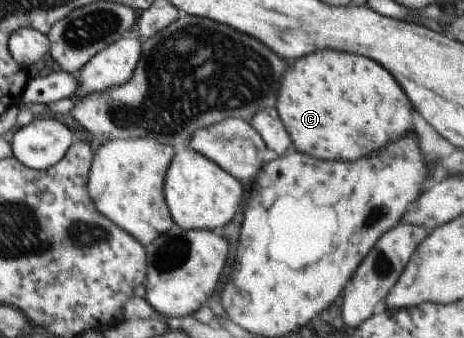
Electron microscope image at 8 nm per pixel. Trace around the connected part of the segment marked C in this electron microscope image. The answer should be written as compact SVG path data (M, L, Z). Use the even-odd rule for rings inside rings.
M314 51L302 59L292 61L288 71L282 73L278 87L276 111L296 151L312 155L316 159L340 159L354 161L382 147L384 143L398 139L412 127L410 103L402 89L396 85L392 75L378 63L352 53L342 51Z

